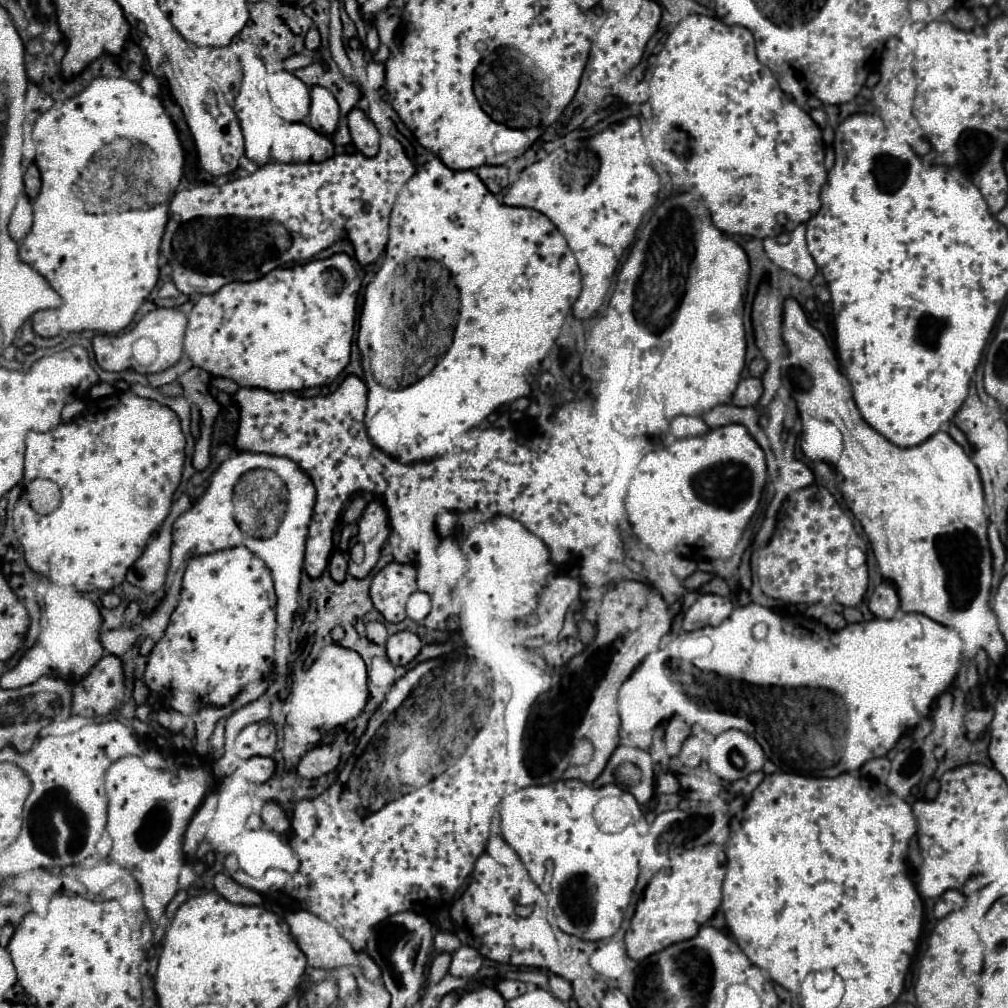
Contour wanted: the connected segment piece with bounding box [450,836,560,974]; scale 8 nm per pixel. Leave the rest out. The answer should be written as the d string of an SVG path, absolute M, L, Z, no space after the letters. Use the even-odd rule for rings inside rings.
M490 836L484 854L476 860L470 886L452 906L450 916L462 928L466 928L468 944L482 956L500 964L546 968L558 974L560 956L556 948L556 936L546 918L546 898L530 880L518 854L504 842L502 836ZM518 902L534 906L526 920L514 912Z

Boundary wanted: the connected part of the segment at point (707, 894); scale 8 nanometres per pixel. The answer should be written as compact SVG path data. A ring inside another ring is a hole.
M706 844L680 854L658 853L662 855L655 855L655 847L649 855L640 857L640 864L652 863L659 866L660 872L644 890L644 898L638 902L636 914L624 938L628 956L632 960L644 960L646 956L660 952L670 944L694 938L700 926L704 926L714 916L722 900L720 890L726 874L724 846Z

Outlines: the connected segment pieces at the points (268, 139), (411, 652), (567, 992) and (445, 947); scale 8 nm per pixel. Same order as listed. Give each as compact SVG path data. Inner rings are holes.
M244 58L242 60L242 88L234 102L236 116L240 120L244 142L246 142L246 156L256 164L266 164L270 160L270 146L272 146L272 130L270 126L278 124L280 118L274 114L272 100L268 96L266 86L266 68L260 58Z
M408 630L392 634L386 642L388 658L396 666L406 666L408 662L412 662L416 658L416 654L420 652L420 648L422 648L420 638L414 632L408 632Z
M552 974L552 976L550 976L550 992L552 992L556 998L568 1002L568 1000L572 998L572 984L570 984L568 980L564 980L562 976Z
M438 930L436 936L434 936L434 948L436 948L436 952L448 952L448 954L452 954L452 952L458 950L460 946L462 946L462 942L460 942L458 936L452 934L452 932L442 932L442 930Z

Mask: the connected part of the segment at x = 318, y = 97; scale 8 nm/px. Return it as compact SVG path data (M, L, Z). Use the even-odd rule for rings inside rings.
M312 86L310 88L312 104L310 104L310 114L308 114L308 124L324 136L334 136L340 120L340 108L336 98L328 88L322 86Z

